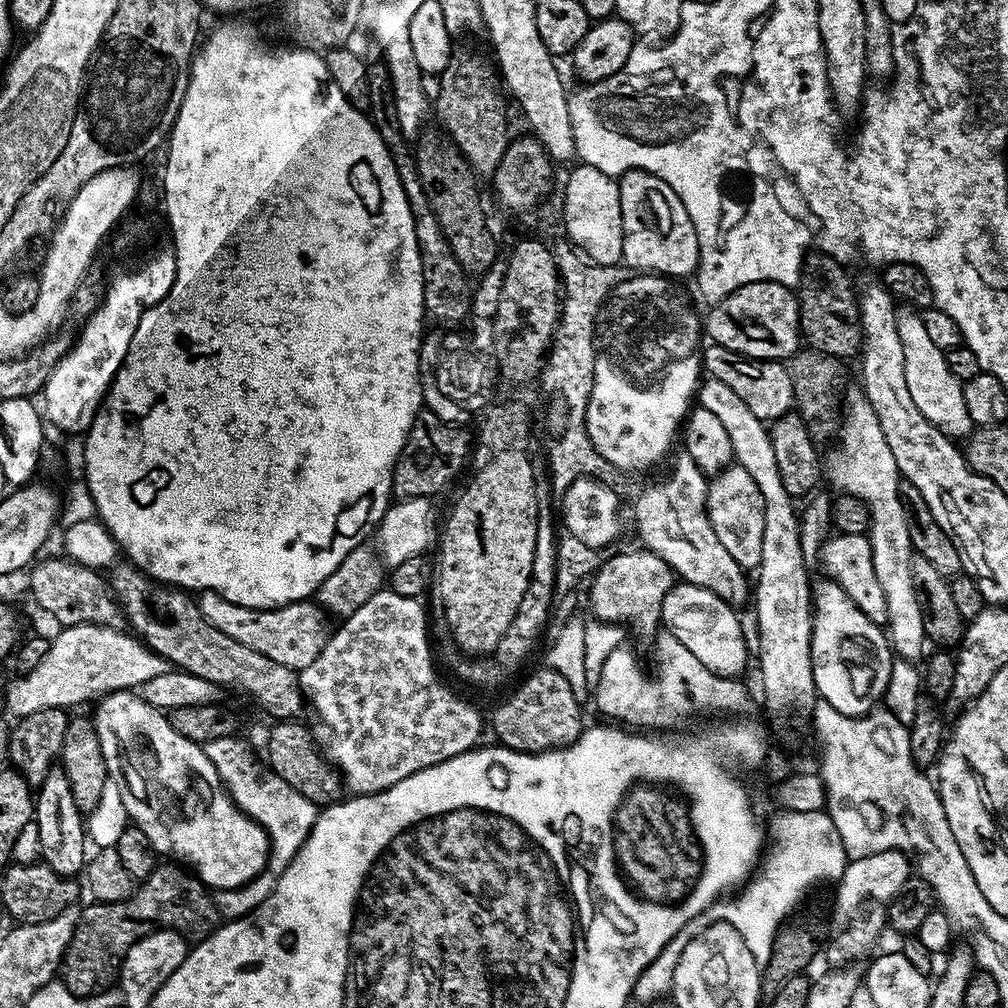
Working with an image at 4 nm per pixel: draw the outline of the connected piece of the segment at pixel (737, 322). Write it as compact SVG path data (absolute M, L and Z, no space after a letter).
M769 280L750 282L711 305L702 320L702 332L711 343L751 360L787 362L801 351L800 301L791 288Z

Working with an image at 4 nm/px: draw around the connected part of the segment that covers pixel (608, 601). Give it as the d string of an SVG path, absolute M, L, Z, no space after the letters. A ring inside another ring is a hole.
M625 550L620 556L614 556L601 565L592 580L596 580L592 584L592 608L596 611L593 613L600 620L623 622L633 633L636 631L640 636L652 638L656 636L661 627L660 607L662 606L662 598L666 598L666 594L672 589L674 573L670 565L658 554L647 550L639 551Z

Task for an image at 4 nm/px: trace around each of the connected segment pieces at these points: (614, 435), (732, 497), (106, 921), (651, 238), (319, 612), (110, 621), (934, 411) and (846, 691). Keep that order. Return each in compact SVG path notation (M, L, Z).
M699 355L694 359L681 360L668 375L663 392L638 393L628 387L618 376L612 376L612 370L606 363L596 363L593 374L593 390L585 411L585 430L599 459L605 465L625 468L636 472L639 468L648 468L656 464L668 452L672 439L677 439L676 427L689 415L690 405L698 392L702 380L702 360Z
M729 466L711 477L708 486L708 516L718 539L726 546L735 562L745 570L759 569L762 558L762 528L764 507L762 494L754 478L739 466Z
M128 899L114 901L112 904L89 902L76 917L76 929L64 951L64 958L60 962L62 983L75 996L95 996L98 992L107 992L117 983L120 967L134 942L155 932L157 928L164 928L164 920L140 920L140 916L128 916Z
M640 169L624 173L618 183L622 202L623 263L640 274L691 277L700 266L700 247L694 222L690 222L682 198L678 198L662 178Z
M205 592L199 597L198 603L200 614L218 630L222 630L222 634L230 634L230 638L242 642L242 646L250 646L258 650L258 654L266 654L266 658L287 668L299 670L310 666L310 662L322 654L330 635L329 617L319 603L311 599L283 604L281 608L258 609L230 602L217 592Z
M67 558L59 559L44 561L41 559L33 563L27 573L28 584L32 587L32 596L36 599L37 606L42 611L49 612L60 626L100 624L104 628L123 629L126 624L124 611L117 604L109 581L105 577L103 580L100 577L103 575L95 568L87 568Z
M904 311L897 315L896 326L898 338L902 338L902 359L906 366L906 387L910 389L910 398L914 398L914 406L918 406L918 410L922 410L924 417L938 430L953 438L967 437L974 425L966 410L964 385L950 370L945 352L938 350L938 346L934 346L932 339L926 335L920 312Z
M831 578L816 580L812 589L812 673L816 683L819 699L825 704L834 706L838 714L847 716L867 716L883 701L884 691L890 682L894 663L894 653L885 629L876 624L838 586Z

